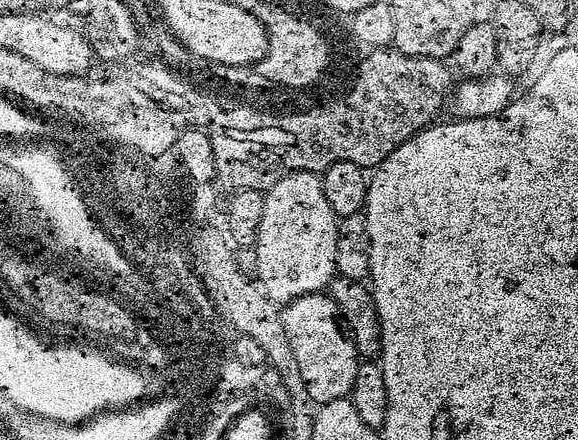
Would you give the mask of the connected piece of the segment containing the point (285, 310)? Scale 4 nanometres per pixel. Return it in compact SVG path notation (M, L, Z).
M329 293L300 296L285 303L280 313L288 343L307 384L308 395L317 404L347 397L356 380L360 355Z

